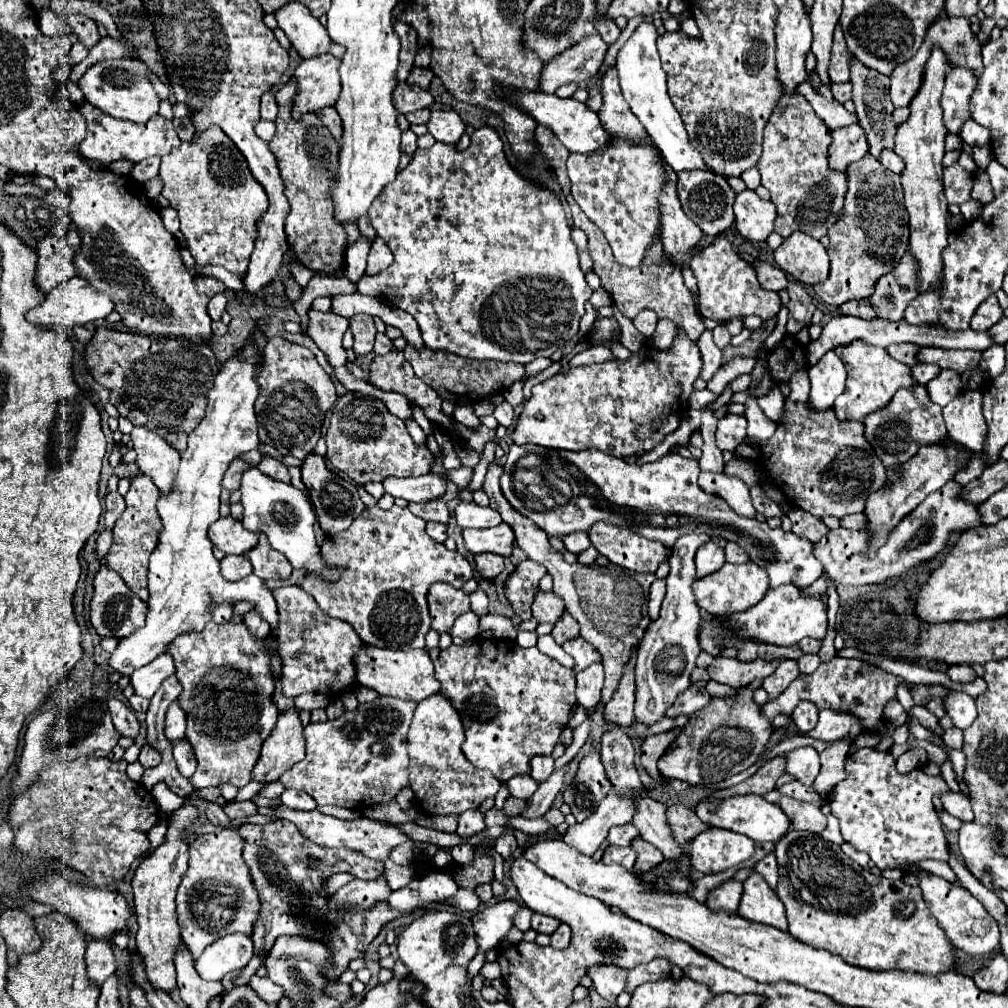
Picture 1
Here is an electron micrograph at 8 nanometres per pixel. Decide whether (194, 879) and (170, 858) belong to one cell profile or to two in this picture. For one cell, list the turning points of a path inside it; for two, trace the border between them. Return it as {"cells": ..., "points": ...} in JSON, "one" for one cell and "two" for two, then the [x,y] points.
{"cells":"two","points":[[183,942],[177,922],[177,905],[175,900],[182,877],[186,874],[188,868],[189,845]]}

